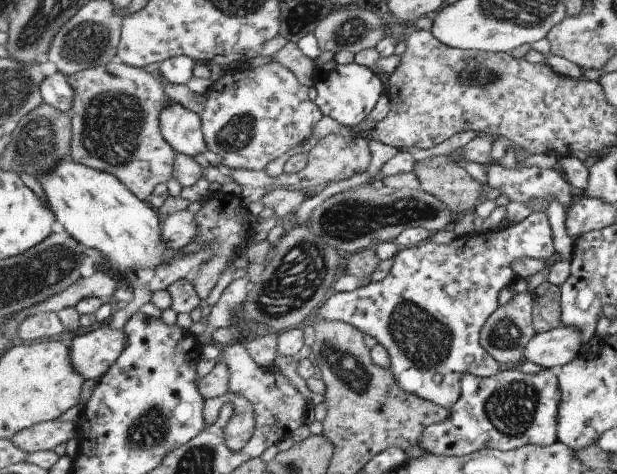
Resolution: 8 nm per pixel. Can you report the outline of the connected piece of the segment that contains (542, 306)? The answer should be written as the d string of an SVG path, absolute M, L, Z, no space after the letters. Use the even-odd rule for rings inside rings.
M543 281L533 289L534 328L540 334L563 325L562 289Z

